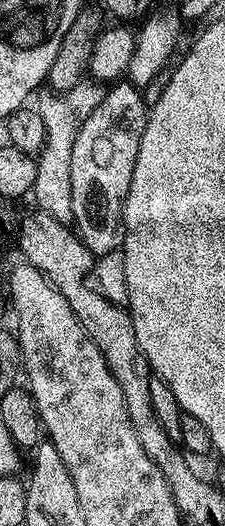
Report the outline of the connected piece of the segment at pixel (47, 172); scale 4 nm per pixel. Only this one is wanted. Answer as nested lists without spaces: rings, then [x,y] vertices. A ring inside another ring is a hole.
[[[85,82],[63,94],[48,94],[48,97],[38,104],[38,111],[45,123],[47,144],[36,161],[36,177],[30,196],[31,199],[36,199],[35,205],[41,211],[48,212],[58,218],[58,222],[66,225],[71,225],[74,218],[70,194],[70,153],[74,151],[74,138],[84,125],[84,120],[92,114],[94,106],[98,106],[98,102],[102,102],[104,97],[104,92],[95,87],[99,88],[95,83]]]

